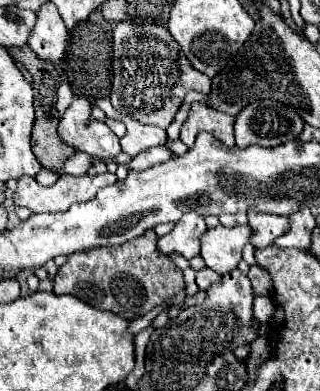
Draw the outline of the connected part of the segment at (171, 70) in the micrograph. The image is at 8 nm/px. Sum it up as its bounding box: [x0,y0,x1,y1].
[106,21,212,129]

